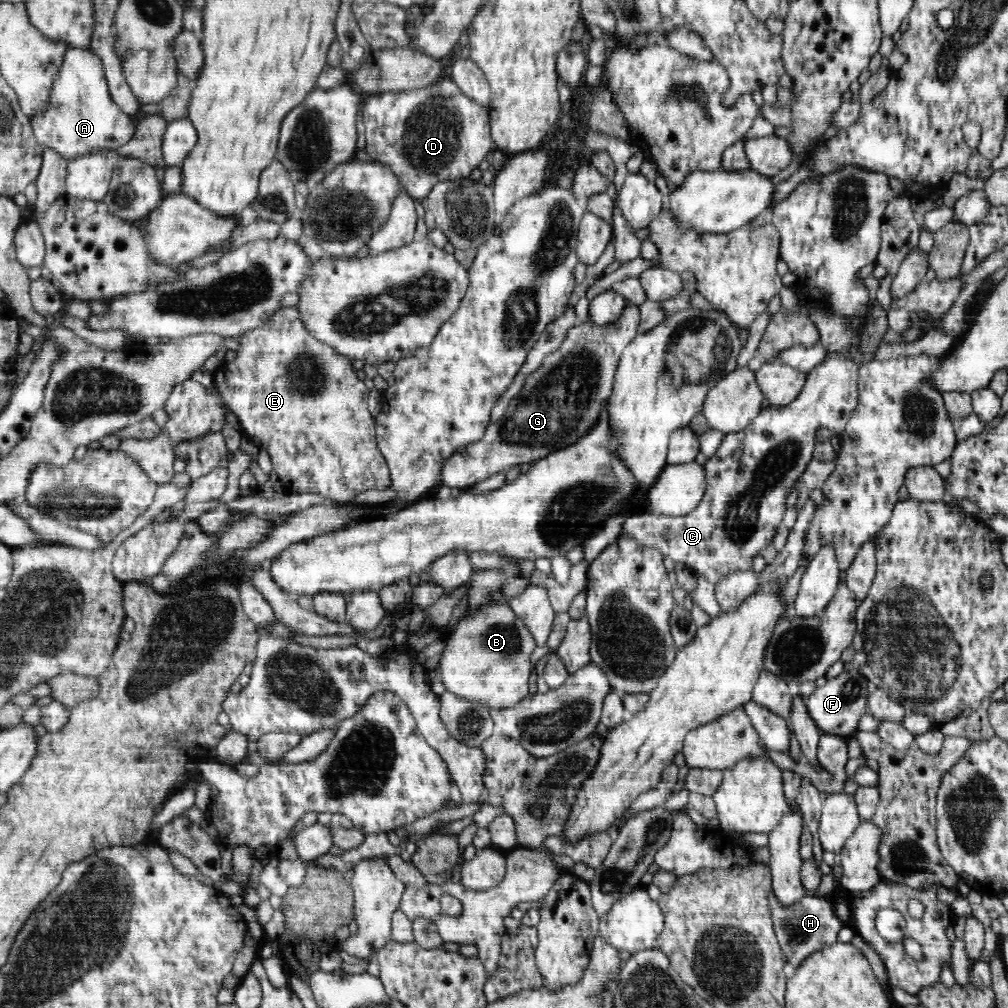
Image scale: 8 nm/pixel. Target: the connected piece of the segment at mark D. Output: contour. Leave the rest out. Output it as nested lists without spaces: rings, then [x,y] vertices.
[[[448,76],[411,93],[370,94],[364,98],[362,112],[367,155],[389,167],[414,200],[423,201],[440,182],[467,179],[495,148],[488,106],[470,100]]]

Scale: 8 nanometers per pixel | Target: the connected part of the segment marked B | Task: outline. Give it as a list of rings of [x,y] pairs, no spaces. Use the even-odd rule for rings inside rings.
[[[488,603],[477,611],[460,619],[444,638],[446,650],[440,658],[437,671],[446,691],[470,702],[482,704],[486,709],[510,709],[516,707],[529,694],[529,677],[532,669],[532,653],[537,647],[533,634],[524,621],[510,608],[510,604]]]

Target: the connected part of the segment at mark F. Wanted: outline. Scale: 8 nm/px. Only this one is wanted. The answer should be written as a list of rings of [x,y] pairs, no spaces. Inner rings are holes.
[[[857,667],[850,672],[842,672],[837,678],[824,679],[805,700],[808,715],[821,732],[848,738],[857,731],[861,717],[867,713],[867,698],[871,689],[868,679],[860,674]]]

